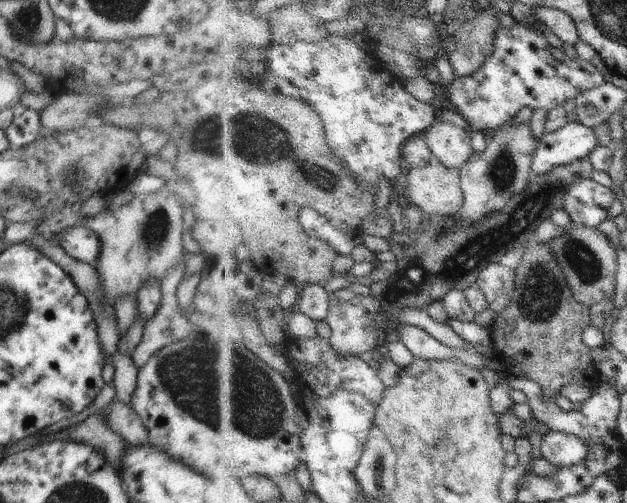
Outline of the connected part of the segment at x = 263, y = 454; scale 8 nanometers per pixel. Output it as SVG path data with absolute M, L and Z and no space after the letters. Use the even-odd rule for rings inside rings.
M230 333L217 334L213 336L196 336L194 338L184 338L176 342L172 342L163 346L156 352L155 356L150 356L148 362L137 368L136 390L132 394L130 400L131 407L136 411L136 414L142 420L144 428L148 430L148 438L150 444L156 448L166 450L172 458L178 458L180 462L184 462L188 468L196 470L198 474L206 476L206 478L238 478L245 479L250 475L264 474L270 476L274 480L278 480L278 475L286 474L293 475L300 464L305 460L305 446L303 445L303 432L300 428L300 413L301 404L298 404L294 395L295 387L281 372L278 372L271 364L268 364L263 358L260 358L244 341L236 338Z

